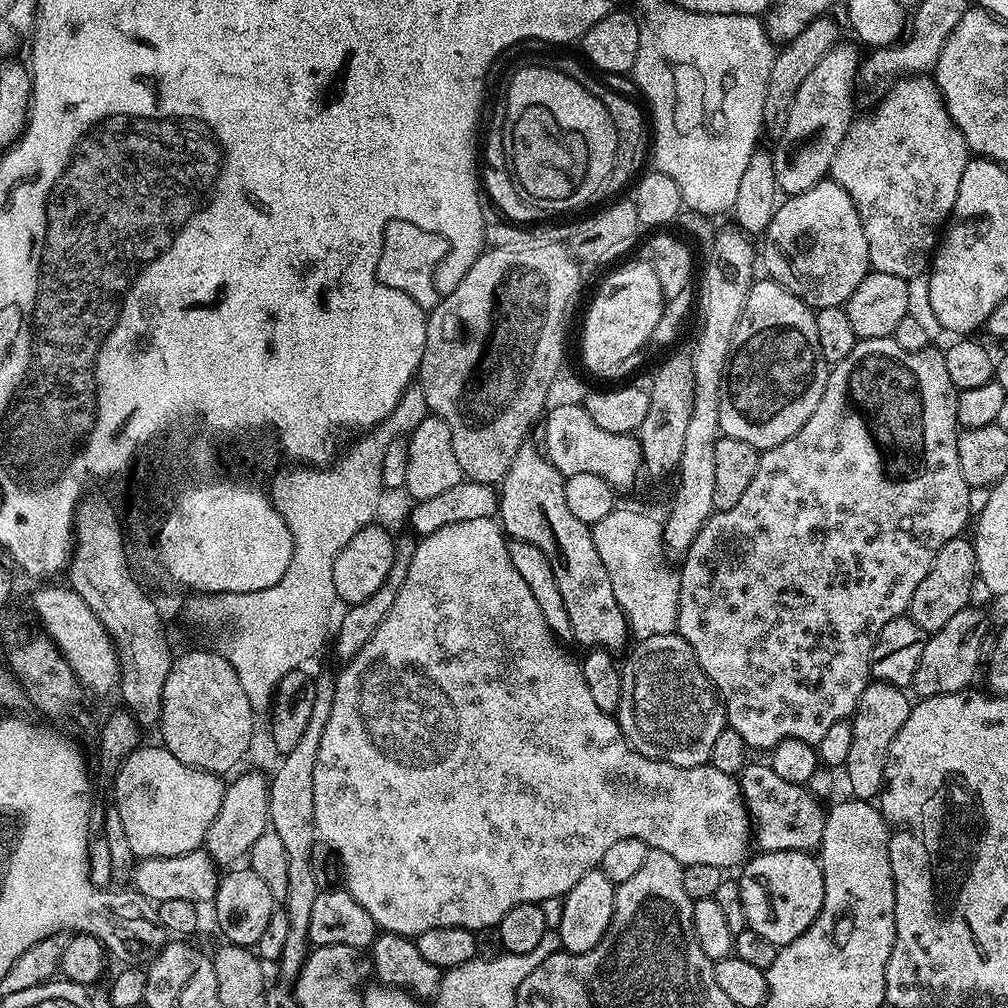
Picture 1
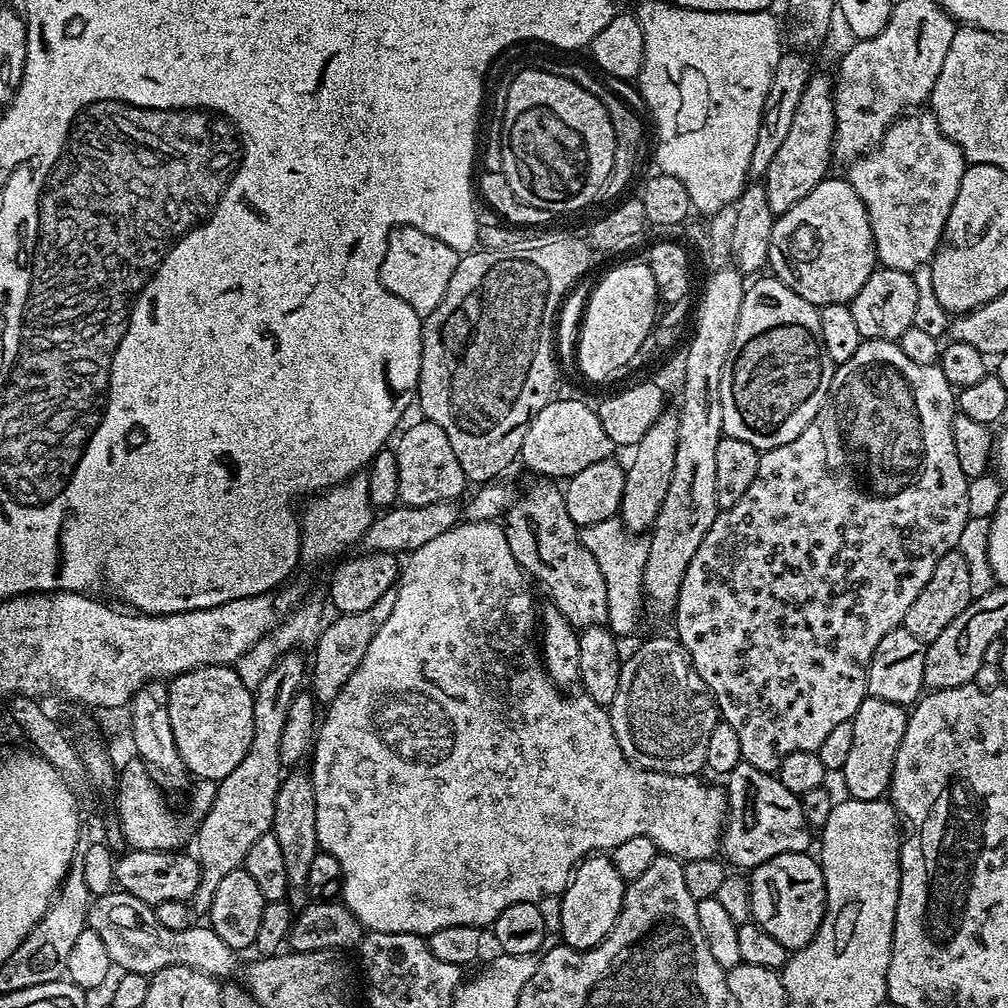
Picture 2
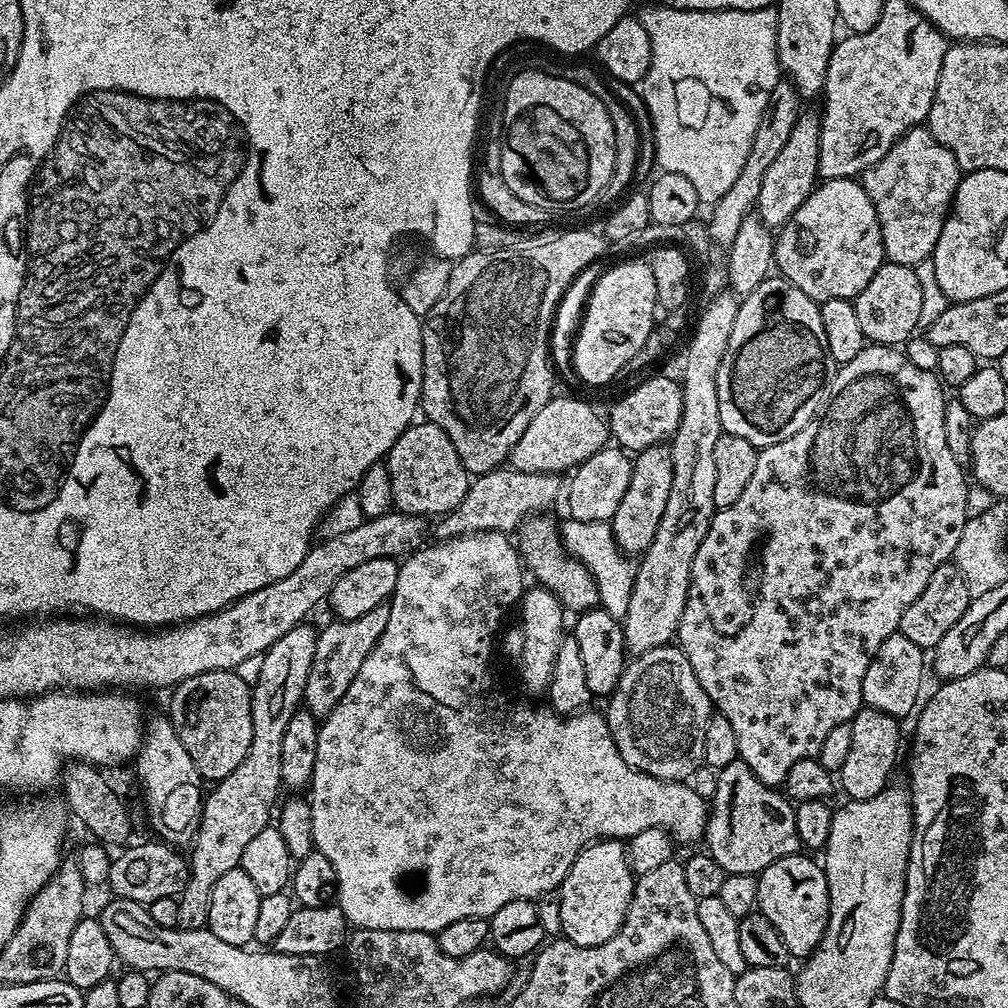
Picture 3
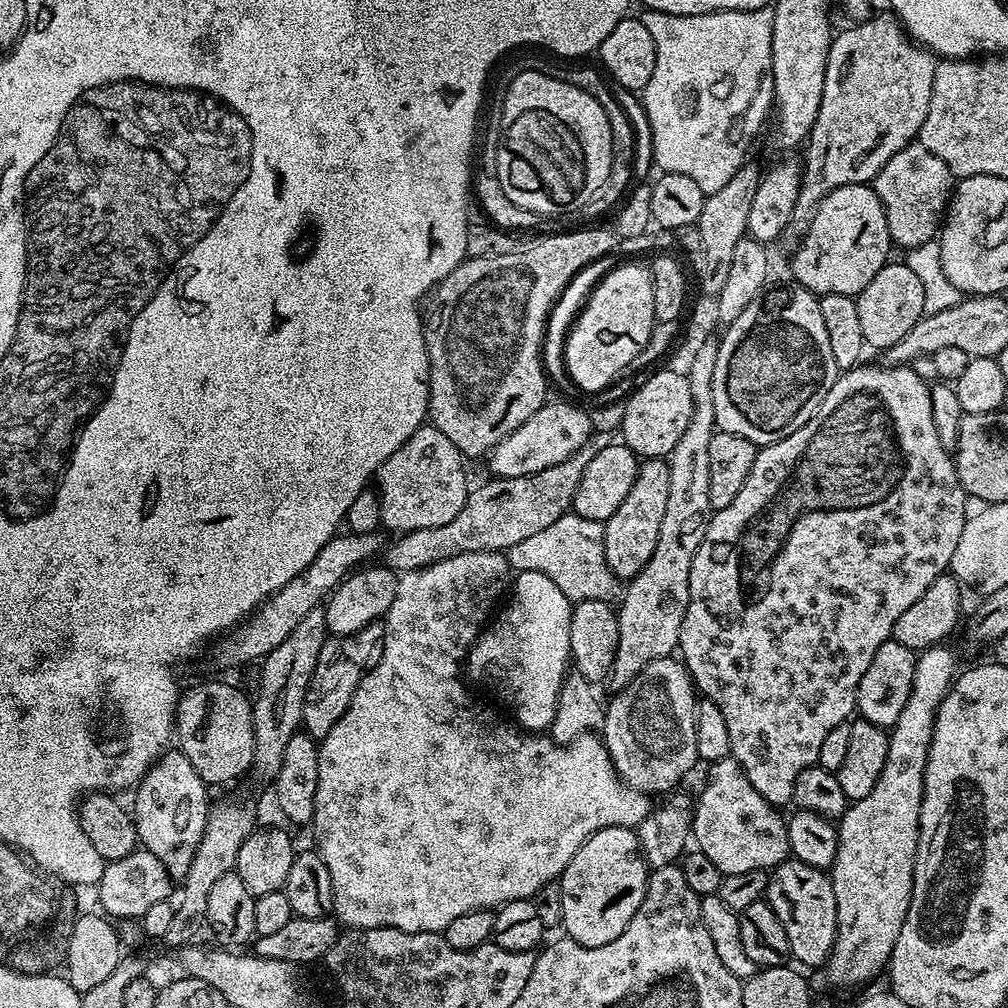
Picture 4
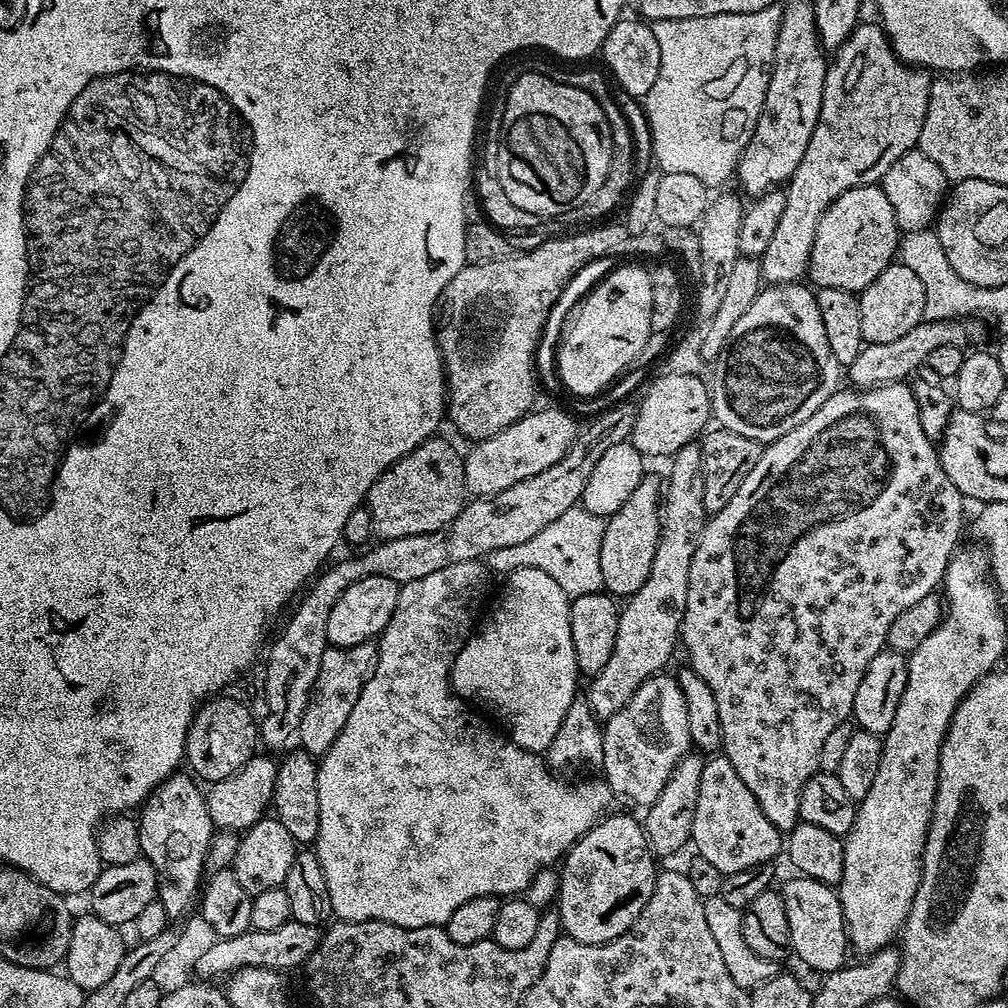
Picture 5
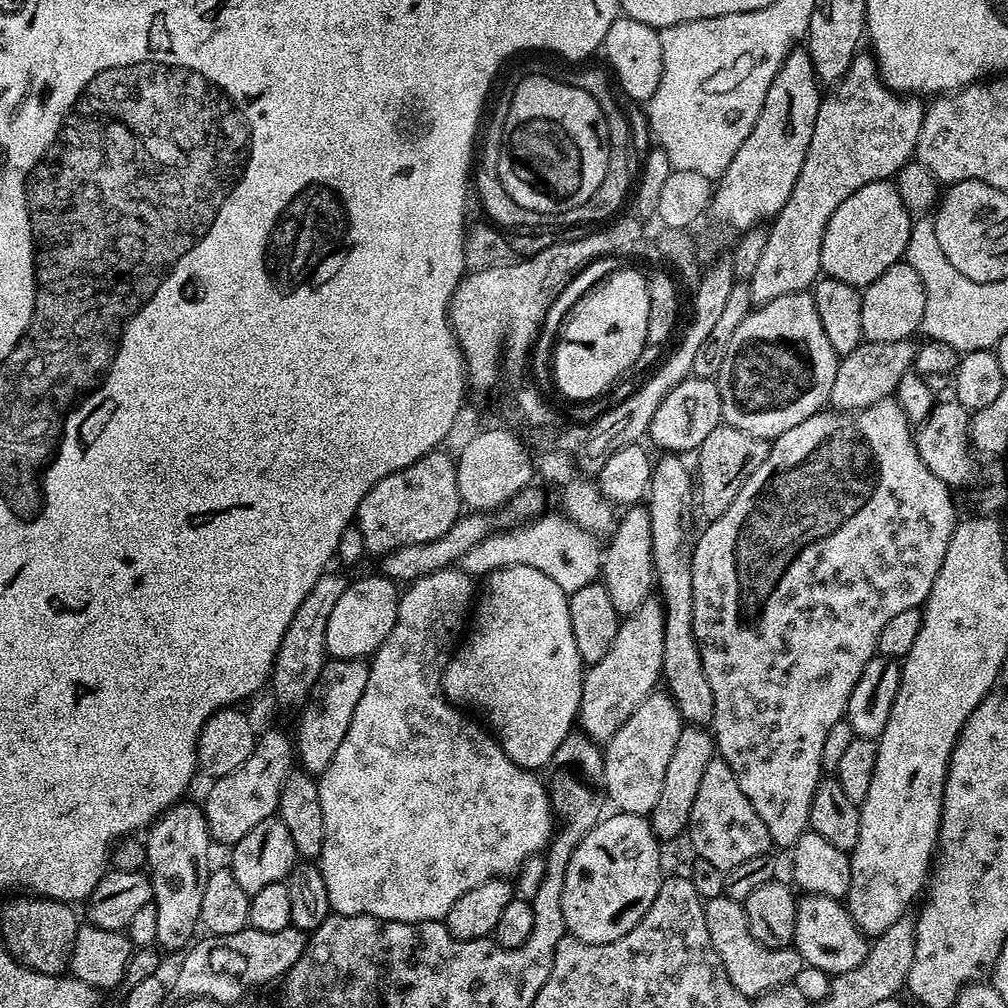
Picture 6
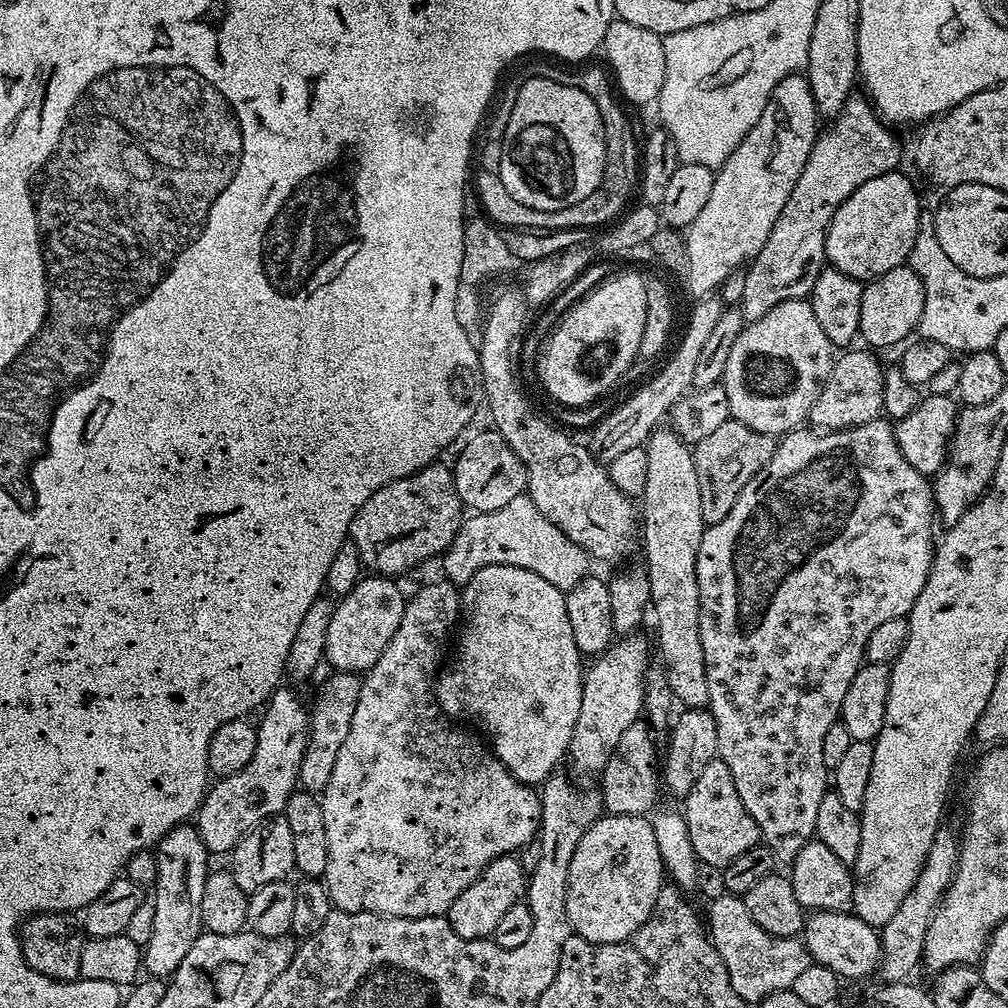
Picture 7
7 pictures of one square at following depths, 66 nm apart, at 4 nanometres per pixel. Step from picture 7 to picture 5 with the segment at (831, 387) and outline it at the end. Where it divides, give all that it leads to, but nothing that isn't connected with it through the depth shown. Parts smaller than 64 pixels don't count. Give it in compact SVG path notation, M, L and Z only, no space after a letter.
M924 320L914 330L902 334L895 342L878 342L877 344L865 344L863 350L854 358L852 364L847 365L846 376L853 380L853 385L861 389L875 387L878 384L895 384L904 382L913 375L916 367L927 365L930 354L937 346L954 345L959 348L967 347L967 342L978 342L984 336L983 324L978 320Z

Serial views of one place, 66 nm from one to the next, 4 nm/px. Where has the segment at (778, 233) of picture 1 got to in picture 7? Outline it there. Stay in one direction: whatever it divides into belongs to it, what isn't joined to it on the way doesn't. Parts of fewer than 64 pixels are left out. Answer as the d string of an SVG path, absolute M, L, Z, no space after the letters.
M900 170L887 172L878 178L870 178L870 182L862 182L862 186L838 206L824 243L824 255L831 267L842 270L842 274L850 274L850 278L867 282L886 274L886 270L907 265L910 250L914 250L914 238L918 238L922 205L916 197L915 186L902 173Z

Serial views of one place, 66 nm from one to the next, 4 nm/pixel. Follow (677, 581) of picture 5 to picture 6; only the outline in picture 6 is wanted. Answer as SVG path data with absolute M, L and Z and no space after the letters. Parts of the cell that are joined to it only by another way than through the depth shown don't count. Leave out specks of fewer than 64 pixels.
M649 598L620 622L620 629L610 642L602 662L591 665L584 673L580 695L579 719L591 740L606 742L623 720L657 687L664 667L664 606L659 599Z

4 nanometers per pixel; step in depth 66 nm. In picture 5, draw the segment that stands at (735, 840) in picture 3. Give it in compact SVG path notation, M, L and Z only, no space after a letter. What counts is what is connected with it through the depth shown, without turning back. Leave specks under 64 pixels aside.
M712 754L704 761L702 782L698 786L698 806L694 806L694 826L692 827L691 843L696 844L695 851L702 858L707 858L719 872L725 876L738 870L746 870L750 866L767 864L775 861L775 856L782 852L782 834L772 825L770 818L762 814L762 806L746 790L746 782L738 778L738 770L730 766L730 762L722 754Z

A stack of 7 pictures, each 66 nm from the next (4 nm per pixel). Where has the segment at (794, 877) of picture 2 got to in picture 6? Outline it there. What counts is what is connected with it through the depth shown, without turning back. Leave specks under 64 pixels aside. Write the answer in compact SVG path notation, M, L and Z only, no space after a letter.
M804 894L796 901L796 921L794 922L794 938L792 943L796 952L800 955L801 961L812 968L817 968L820 972L835 974L854 970L866 958L870 944L858 925L852 920L847 907L837 897L818 896L815 894Z

